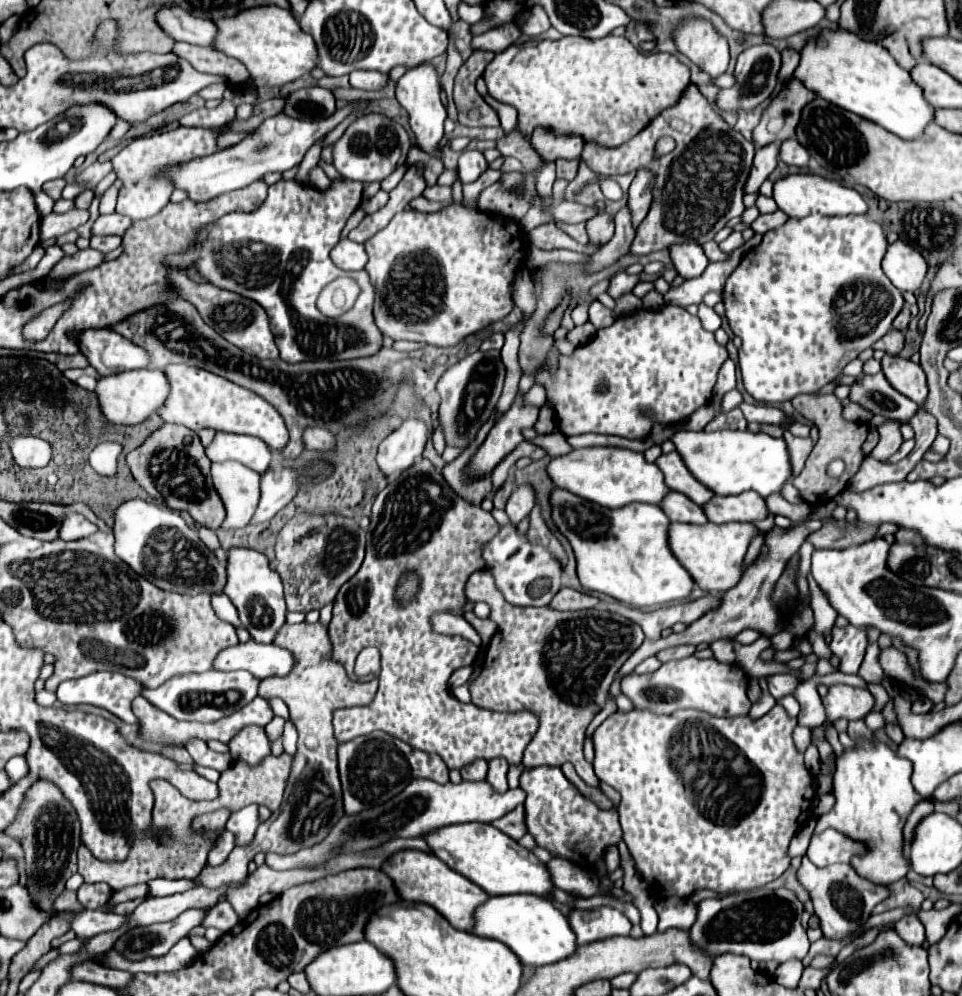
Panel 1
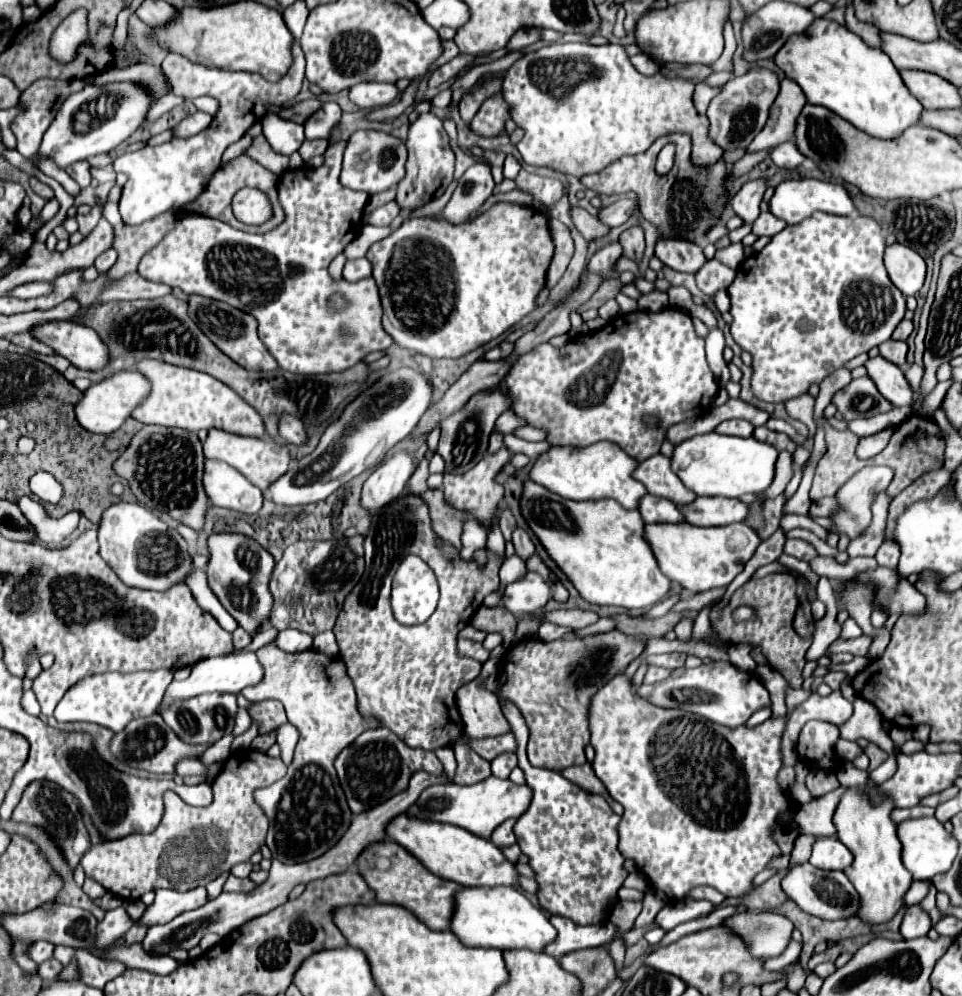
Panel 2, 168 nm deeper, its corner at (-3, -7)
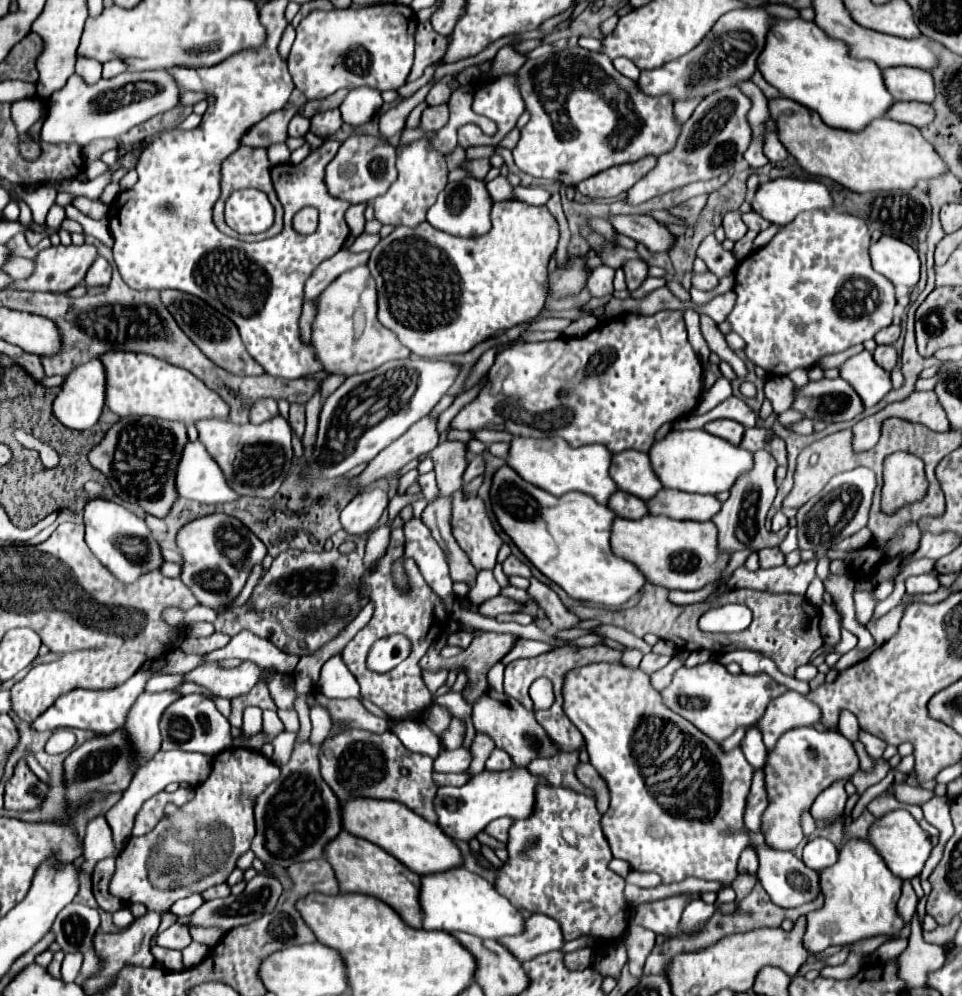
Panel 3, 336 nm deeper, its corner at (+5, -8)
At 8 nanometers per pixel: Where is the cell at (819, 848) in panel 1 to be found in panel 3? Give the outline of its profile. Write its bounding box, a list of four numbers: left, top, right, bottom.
[803,838,837,870]

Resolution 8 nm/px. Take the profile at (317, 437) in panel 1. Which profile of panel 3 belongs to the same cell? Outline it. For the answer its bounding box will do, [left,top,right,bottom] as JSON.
[251,398,279,424]

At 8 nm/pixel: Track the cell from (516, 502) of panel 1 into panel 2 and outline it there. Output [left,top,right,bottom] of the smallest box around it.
[513,529,535,561]

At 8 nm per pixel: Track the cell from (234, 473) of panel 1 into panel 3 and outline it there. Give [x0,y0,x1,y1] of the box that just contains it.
[175,440,239,504]

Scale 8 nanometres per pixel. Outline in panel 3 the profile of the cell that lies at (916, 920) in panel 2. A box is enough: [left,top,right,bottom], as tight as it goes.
[897,880,919,924]

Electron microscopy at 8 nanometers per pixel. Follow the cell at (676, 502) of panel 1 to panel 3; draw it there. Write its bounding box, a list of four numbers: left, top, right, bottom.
[609,490,649,520]

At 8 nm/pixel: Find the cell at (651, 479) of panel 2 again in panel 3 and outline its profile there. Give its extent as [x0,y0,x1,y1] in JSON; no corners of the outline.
[611,450,663,500]

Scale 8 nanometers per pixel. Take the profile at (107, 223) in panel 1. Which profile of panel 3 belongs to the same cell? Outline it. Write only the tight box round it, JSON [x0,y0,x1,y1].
[5,244,97,292]

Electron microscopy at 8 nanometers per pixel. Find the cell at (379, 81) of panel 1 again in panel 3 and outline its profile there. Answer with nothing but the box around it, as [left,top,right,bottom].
[339,86,383,126]

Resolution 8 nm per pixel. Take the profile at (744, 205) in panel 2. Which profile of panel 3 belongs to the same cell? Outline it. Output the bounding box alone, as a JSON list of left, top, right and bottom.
[723,210,747,242]

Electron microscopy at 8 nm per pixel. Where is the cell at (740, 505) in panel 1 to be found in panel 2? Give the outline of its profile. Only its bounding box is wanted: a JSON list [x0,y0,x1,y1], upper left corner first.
[679,497,747,527]

